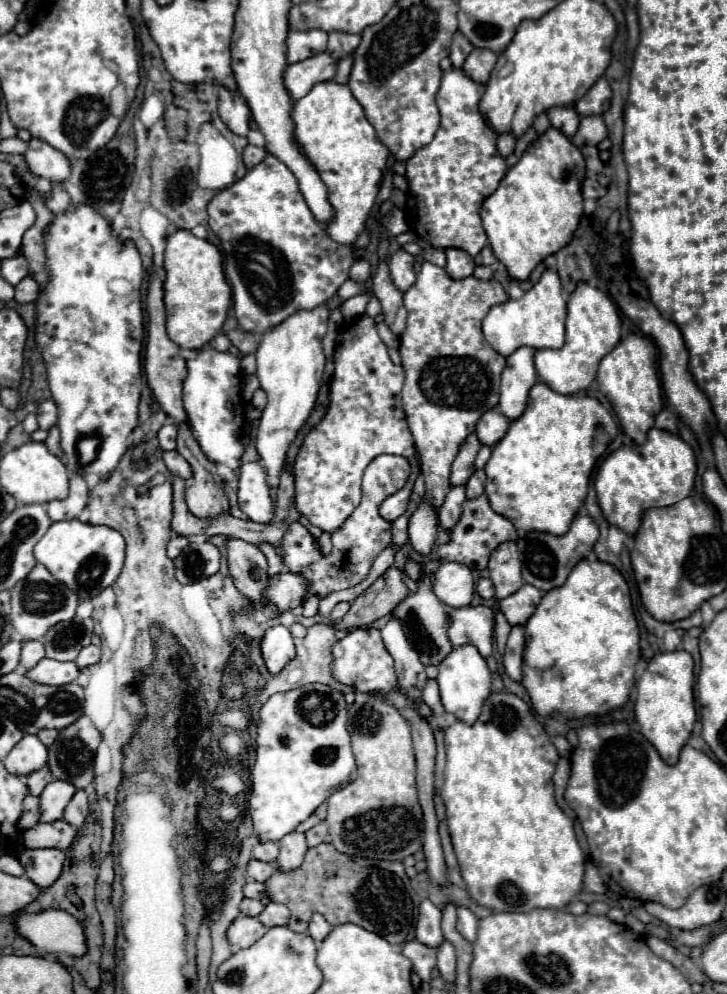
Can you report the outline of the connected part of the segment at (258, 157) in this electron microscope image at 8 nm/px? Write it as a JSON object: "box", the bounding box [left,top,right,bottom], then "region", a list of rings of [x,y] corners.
{"box":[242,145,266,169],"region":[[[248,145],[244,149],[244,153],[242,153],[242,159],[244,159],[244,163],[246,163],[248,169],[252,169],[254,165],[258,165],[264,157],[266,157],[266,151],[262,147],[256,147],[256,145]]]}

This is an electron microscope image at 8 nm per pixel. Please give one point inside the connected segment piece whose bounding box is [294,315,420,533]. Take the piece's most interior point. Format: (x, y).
(365, 418)

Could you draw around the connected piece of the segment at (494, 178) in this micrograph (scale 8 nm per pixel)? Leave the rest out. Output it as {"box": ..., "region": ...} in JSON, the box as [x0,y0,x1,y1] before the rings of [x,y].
{"box":[404,67,508,257],"region":[[[452,67],[442,73],[442,83],[436,93],[440,127],[432,143],[420,147],[406,161],[404,175],[408,181],[404,213],[410,231],[432,247],[456,247],[468,251],[472,257],[488,245],[480,221],[480,205],[498,187],[498,181],[502,181],[508,169],[504,157],[496,149],[498,135],[486,125],[478,111],[484,89],[482,83],[472,81],[462,69]]]}

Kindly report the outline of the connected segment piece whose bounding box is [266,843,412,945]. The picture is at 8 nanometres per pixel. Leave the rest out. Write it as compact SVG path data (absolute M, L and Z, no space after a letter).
M330 843L308 849L304 863L292 871L282 871L274 863L274 873L266 881L266 893L270 901L290 909L288 927L296 933L308 929L314 913L322 913L330 925L354 923L384 937L392 945L400 945L406 941L406 933L412 925L412 899L402 879L378 867L360 867L348 855L338 853Z

